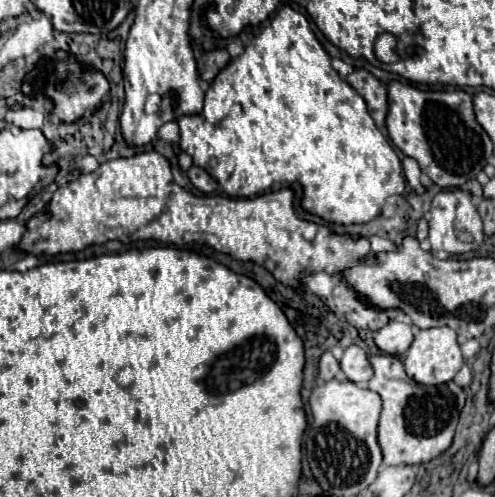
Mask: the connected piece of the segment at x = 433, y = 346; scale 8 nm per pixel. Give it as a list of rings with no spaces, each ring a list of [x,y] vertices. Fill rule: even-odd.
[[[429,328],[429,330],[421,330],[409,348],[409,352],[405,354],[405,372],[409,378],[413,378],[419,384],[427,384],[427,386],[437,386],[437,384],[445,384],[449,380],[453,380],[453,376],[461,370],[463,366],[463,354],[459,350],[457,344],[457,334],[451,328]]]

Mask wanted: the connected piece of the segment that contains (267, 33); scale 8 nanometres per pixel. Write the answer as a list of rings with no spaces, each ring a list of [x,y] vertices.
[[[287,4],[281,6],[281,10],[273,16],[269,26],[263,28],[263,32],[253,40],[253,44],[249,44],[243,50],[243,54],[229,60],[229,64],[223,70],[219,70],[219,74],[215,76],[215,80],[209,84],[209,88],[205,92],[205,104],[203,104],[201,114],[181,116],[177,120],[177,124],[179,124],[179,146],[181,146],[181,150],[193,158],[195,166],[205,168],[221,184],[221,188],[233,198],[257,196],[257,194],[269,190],[271,184],[275,184],[275,182],[283,182],[283,184],[295,184],[297,182],[303,186],[305,196],[303,196],[301,206],[307,212],[313,212],[313,214],[317,214],[329,222],[335,222],[335,224],[365,224],[365,222],[371,222],[373,218],[377,218],[381,214],[381,208],[389,196],[397,196],[397,194],[405,192],[405,178],[403,178],[401,160],[399,160],[397,152],[393,150],[393,146],[387,142],[387,138],[377,130],[373,118],[369,116],[369,112],[365,108],[365,100],[331,68],[331,60],[329,60],[327,52],[323,50],[323,46],[319,44],[319,40],[315,38],[315,34],[311,32],[307,18],[301,12],[295,12]]]

